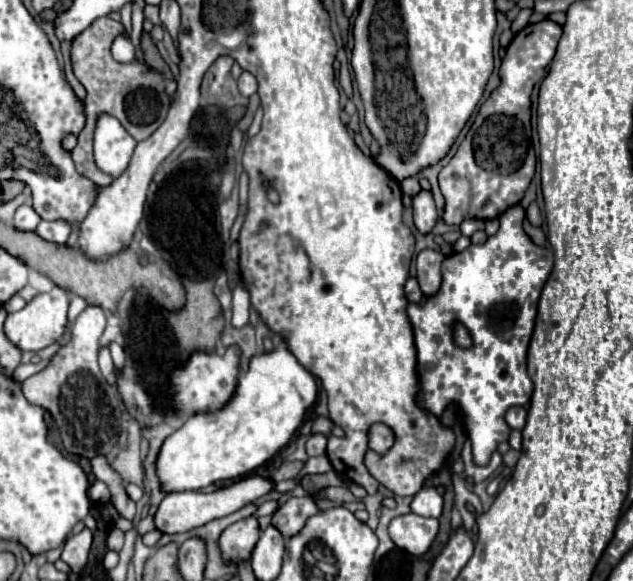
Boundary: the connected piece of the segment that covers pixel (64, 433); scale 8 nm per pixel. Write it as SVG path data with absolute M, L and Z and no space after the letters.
M88 305L70 327L70 341L52 355L50 363L40 373L22 383L22 393L26 399L52 415L64 449L70 455L86 459L116 451L122 431L122 409L116 389L100 373L96 359L104 327L106 311L98 305Z

